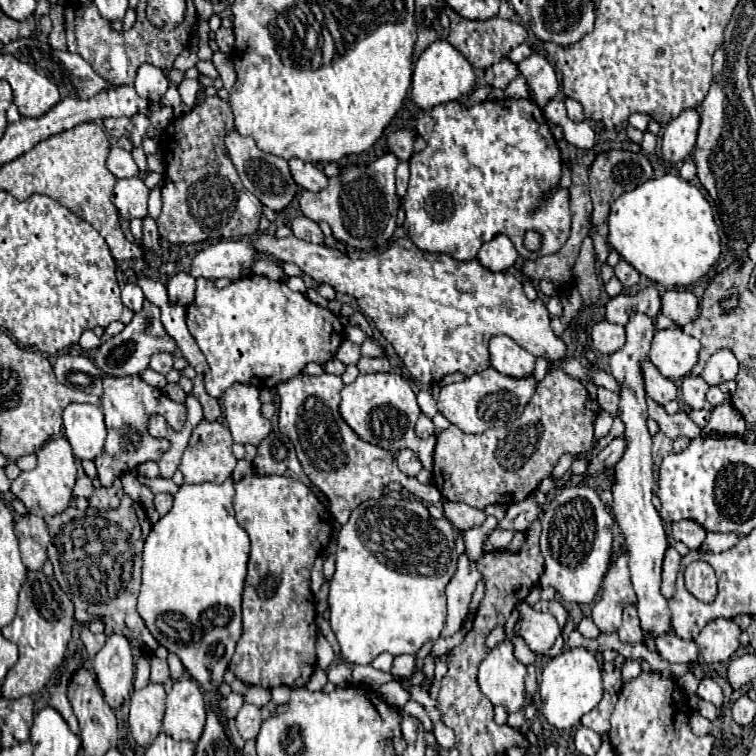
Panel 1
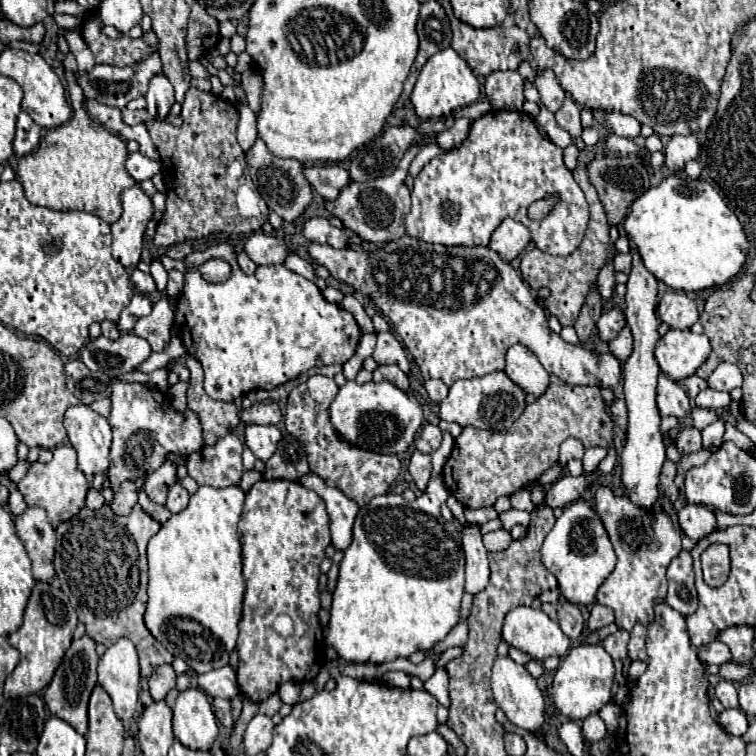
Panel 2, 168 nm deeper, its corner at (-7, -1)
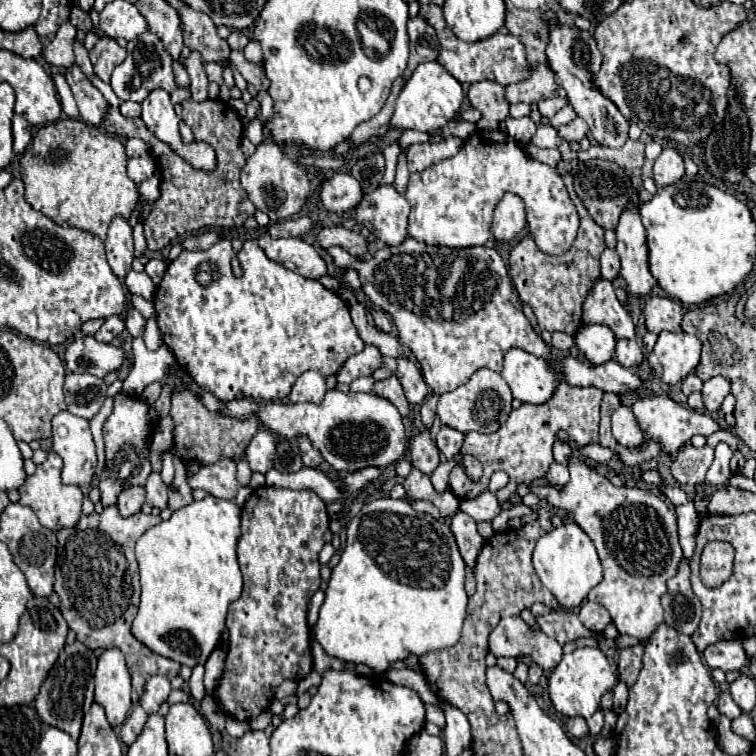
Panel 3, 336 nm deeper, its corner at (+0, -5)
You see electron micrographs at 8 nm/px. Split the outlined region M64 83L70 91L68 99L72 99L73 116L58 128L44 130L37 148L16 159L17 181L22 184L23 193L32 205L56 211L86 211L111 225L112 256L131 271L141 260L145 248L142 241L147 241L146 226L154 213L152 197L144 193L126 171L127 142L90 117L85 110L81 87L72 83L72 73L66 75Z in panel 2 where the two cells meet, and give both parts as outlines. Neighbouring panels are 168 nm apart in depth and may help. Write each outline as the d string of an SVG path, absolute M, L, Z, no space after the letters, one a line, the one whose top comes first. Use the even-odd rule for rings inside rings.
M72 73L66 75L64 83L70 91L68 99L72 99L73 116L58 128L44 130L37 148L16 159L17 181L22 184L23 193L32 205L56 211L86 211L108 225L114 225L123 212L121 191L135 185L125 168L126 156L129 155L127 142L90 117L85 110L81 87L72 83Z
M135 185L123 189L120 194L123 212L120 219L111 225L112 256L128 271L133 270L141 260L142 250L147 241L145 232L152 219L154 205L152 197Z

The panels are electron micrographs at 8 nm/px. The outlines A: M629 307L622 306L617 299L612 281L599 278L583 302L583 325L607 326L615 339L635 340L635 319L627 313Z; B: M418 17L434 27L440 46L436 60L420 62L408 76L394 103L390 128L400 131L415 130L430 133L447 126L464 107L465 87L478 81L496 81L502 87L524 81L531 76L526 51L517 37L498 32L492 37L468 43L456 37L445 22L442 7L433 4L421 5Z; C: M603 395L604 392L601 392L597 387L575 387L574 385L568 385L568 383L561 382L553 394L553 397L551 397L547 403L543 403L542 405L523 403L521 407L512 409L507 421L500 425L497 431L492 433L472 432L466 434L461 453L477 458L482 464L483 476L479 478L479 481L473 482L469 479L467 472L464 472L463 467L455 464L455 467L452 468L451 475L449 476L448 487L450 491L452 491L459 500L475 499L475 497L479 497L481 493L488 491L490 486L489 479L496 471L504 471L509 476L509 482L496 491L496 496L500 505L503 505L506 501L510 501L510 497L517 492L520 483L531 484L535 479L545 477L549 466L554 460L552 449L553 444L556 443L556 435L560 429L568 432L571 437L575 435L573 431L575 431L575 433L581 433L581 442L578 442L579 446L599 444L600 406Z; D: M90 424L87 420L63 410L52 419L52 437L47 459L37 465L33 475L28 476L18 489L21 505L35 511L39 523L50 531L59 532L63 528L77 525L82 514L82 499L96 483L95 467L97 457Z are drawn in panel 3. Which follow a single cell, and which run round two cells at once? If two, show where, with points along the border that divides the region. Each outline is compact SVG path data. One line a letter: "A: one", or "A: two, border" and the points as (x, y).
A: one
B: two, border (436, 59), (450, 73), (464, 87)
C: one
D: two, border (50, 447), (61, 460), (60, 480), (64, 484), (79, 486), (85, 491)

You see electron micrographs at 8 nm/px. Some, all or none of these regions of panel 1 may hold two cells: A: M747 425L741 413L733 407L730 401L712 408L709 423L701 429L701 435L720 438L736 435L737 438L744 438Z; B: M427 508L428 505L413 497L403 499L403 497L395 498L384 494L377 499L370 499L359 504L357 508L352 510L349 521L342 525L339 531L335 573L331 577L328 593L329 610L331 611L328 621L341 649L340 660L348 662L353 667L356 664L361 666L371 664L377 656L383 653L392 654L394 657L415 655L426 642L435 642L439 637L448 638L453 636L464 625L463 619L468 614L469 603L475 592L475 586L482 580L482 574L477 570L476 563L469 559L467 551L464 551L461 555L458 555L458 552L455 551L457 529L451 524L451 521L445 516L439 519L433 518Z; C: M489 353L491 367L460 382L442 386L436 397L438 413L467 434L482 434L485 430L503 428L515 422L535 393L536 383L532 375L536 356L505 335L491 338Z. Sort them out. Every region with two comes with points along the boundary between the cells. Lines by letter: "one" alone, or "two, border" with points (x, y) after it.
A: one
B: two, border (458, 555), (456, 570), (444, 590), (446, 613), (444, 625), (439, 633), (440, 636)
C: two, border (491, 367), (512, 377), (531, 376)

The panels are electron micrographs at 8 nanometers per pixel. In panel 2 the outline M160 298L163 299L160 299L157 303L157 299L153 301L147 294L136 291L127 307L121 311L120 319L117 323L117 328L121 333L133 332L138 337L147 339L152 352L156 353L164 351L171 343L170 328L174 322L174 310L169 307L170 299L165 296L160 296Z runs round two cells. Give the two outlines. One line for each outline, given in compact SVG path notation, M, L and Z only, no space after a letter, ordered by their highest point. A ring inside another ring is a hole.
M135 292L130 303L120 313L120 319L117 328L121 333L133 332L134 324L140 319L152 312L154 301L145 293Z
M160 296L160 301L157 303L154 301L152 312L149 315L144 317L140 317L134 324L133 333L138 335L138 337L142 337L143 339L147 339L148 343L150 343L150 347L152 348L152 352L160 353L164 351L169 343L171 343L171 332L170 328L174 322L174 310L169 307L169 298L165 296Z

